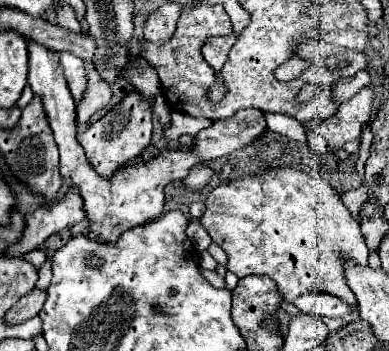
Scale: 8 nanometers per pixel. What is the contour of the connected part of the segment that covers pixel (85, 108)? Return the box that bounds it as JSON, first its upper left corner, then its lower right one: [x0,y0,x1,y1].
[76,63,112,127]

